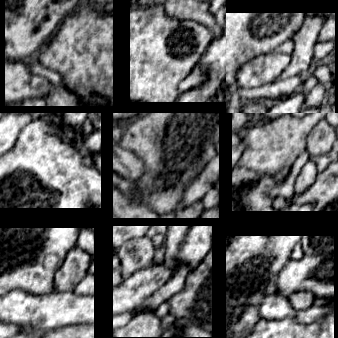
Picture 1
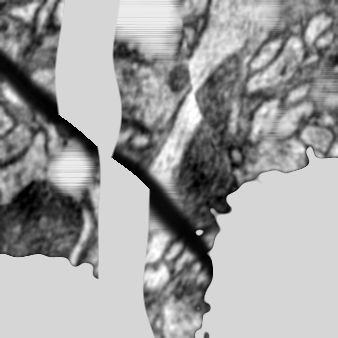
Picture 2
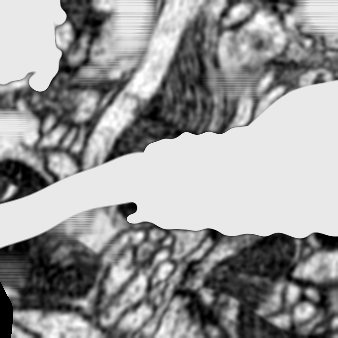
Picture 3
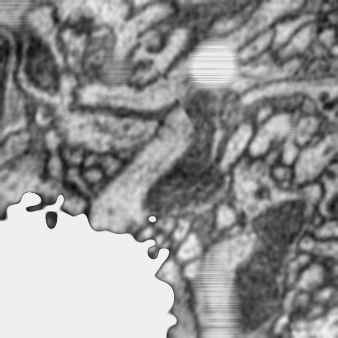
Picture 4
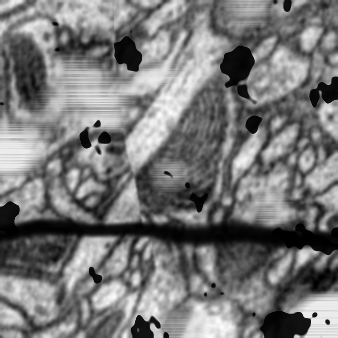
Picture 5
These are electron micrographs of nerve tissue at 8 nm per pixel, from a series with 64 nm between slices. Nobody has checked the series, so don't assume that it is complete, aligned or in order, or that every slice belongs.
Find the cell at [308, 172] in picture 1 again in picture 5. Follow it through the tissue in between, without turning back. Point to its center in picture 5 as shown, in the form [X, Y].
[308, 157]

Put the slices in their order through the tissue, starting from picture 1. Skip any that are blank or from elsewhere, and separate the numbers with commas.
1, 2, 3, 5, 4

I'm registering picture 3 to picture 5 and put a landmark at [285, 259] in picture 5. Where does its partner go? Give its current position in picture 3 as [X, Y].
[280, 317]

